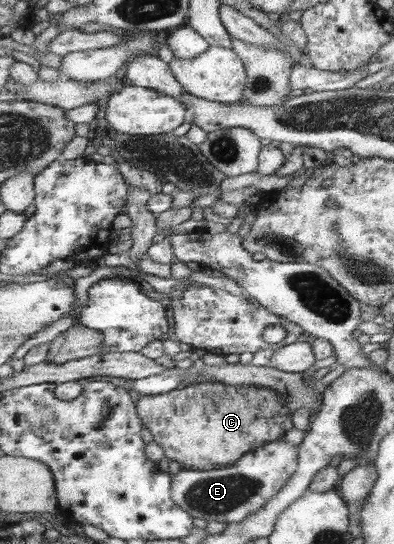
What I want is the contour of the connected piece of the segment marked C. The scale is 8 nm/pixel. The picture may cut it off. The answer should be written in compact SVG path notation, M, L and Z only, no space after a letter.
M211 378L209 381L194 383L193 385L184 386L180 389L164 394L138 395L136 396L136 401L138 406L138 415L140 415L142 421L144 421L145 427L153 434L154 440L164 448L165 456L170 459L170 461L176 461L176 463L179 463L183 469L189 470L210 471L222 469L223 467L230 465L236 465L244 456L246 456L246 454L260 448L260 446L265 446L268 442L274 442L274 440L284 438L284 436L286 436L286 432L294 427L290 412L288 408L286 408L287 402L285 401L285 398L277 390L260 385L231 385L230 383L218 382Z

